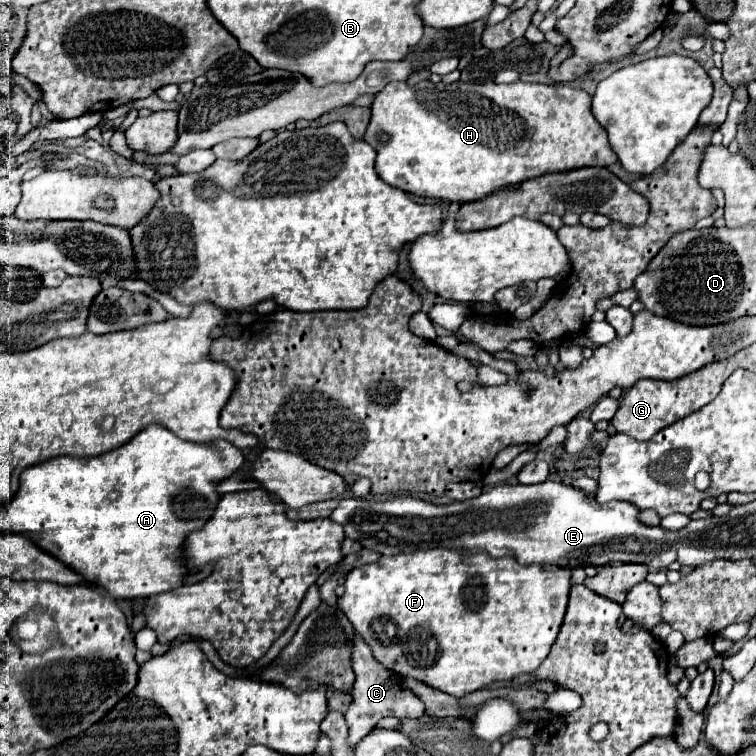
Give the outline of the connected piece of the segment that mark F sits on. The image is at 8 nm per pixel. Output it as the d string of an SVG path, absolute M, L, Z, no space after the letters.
M428 549L380 557L376 563L352 569L338 605L388 669L448 695L464 697L492 681L510 681L520 673L532 673L546 659L566 613L570 575L568 567L520 565L512 557L492 559L482 551L460 555L448 549Z

